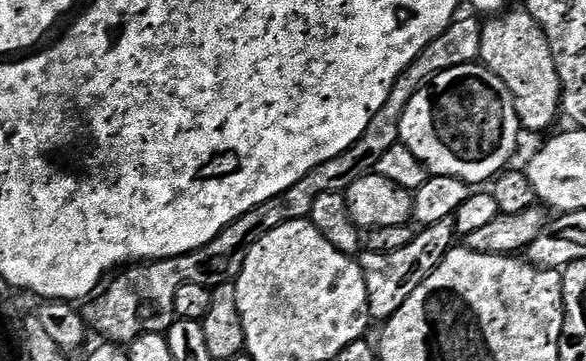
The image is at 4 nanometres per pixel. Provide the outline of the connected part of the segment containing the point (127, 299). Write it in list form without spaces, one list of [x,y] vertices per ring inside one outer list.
[[[458,17],[450,27],[443,29],[443,33],[439,33],[439,37],[435,37],[435,41],[431,41],[431,45],[427,45],[427,49],[423,49],[423,53],[419,53],[415,62],[397,78],[383,109],[375,113],[371,125],[367,125],[363,137],[355,141],[351,149],[311,169],[311,173],[307,173],[303,181],[295,181],[295,185],[291,185],[291,189],[283,189],[279,197],[271,197],[271,201],[255,205],[251,213],[243,213],[243,217],[227,225],[227,229],[223,229],[223,233],[219,233],[215,241],[186,255],[129,265],[120,273],[114,274],[113,284],[109,288],[106,286],[96,298],[84,304],[83,314],[88,330],[98,331],[102,340],[114,345],[131,345],[144,335],[165,335],[170,325],[178,320],[175,313],[175,292],[179,290],[179,285],[190,283],[215,288],[236,281],[243,269],[243,261],[247,261],[247,253],[251,253],[251,245],[262,239],[266,231],[287,221],[309,219],[311,209],[315,209],[315,200],[323,197],[323,193],[344,193],[351,184],[359,181],[359,177],[374,174],[379,157],[383,157],[383,153],[387,153],[391,145],[399,142],[403,109],[407,109],[411,97],[415,97],[418,89],[426,86],[427,81],[432,80],[433,76],[441,71],[480,60],[481,25],[480,18]]]

